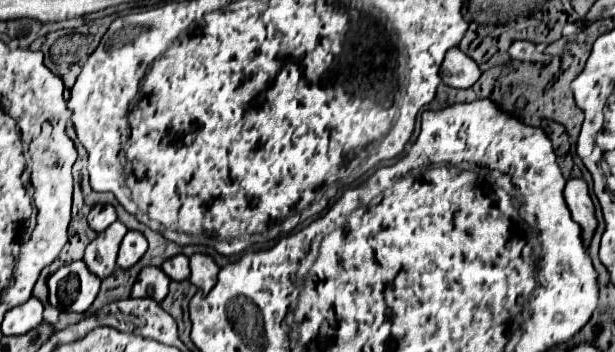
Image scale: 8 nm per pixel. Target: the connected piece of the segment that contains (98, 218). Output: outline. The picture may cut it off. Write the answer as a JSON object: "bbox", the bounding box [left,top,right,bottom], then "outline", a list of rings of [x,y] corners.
{"bbox":[87,204,117,232],"outline":[[[97,204],[97,206],[89,212],[89,216],[87,216],[87,222],[89,222],[89,226],[91,226],[95,232],[103,232],[103,230],[109,228],[115,220],[117,220],[115,208],[113,208],[113,206],[105,206],[105,204]]]}

